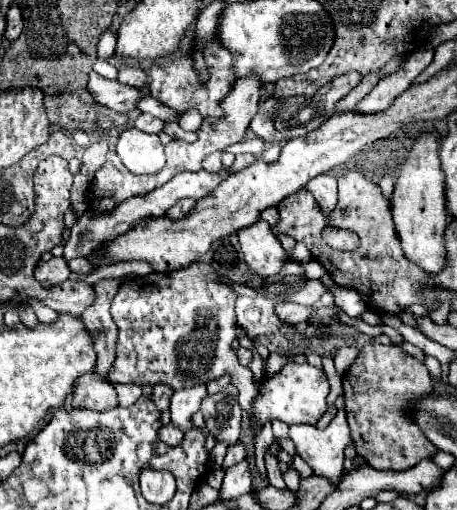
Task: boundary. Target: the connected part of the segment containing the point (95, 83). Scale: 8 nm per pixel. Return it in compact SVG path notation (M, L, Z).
M95 71L89 73L87 89L99 105L103 105L107 109L113 109L113 111L119 111L119 113L133 111L135 103L143 97L141 89L123 85L119 81L109 81L109 79L97 75Z

